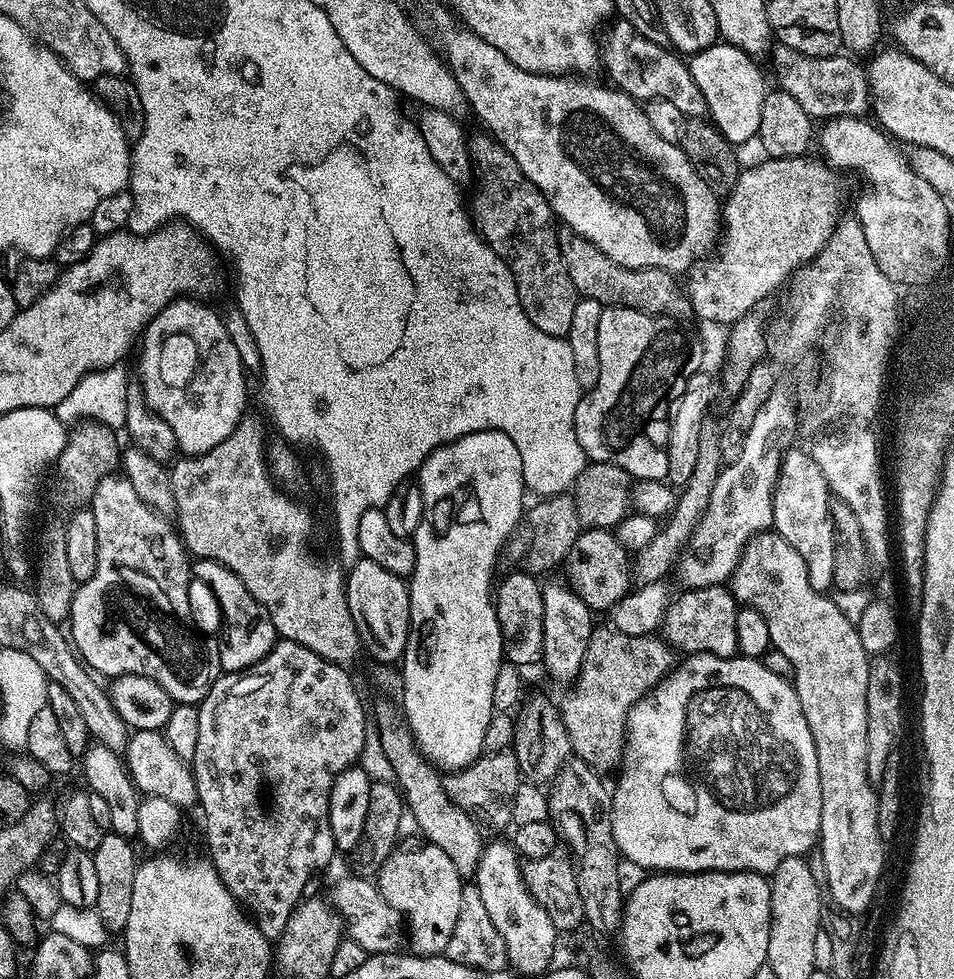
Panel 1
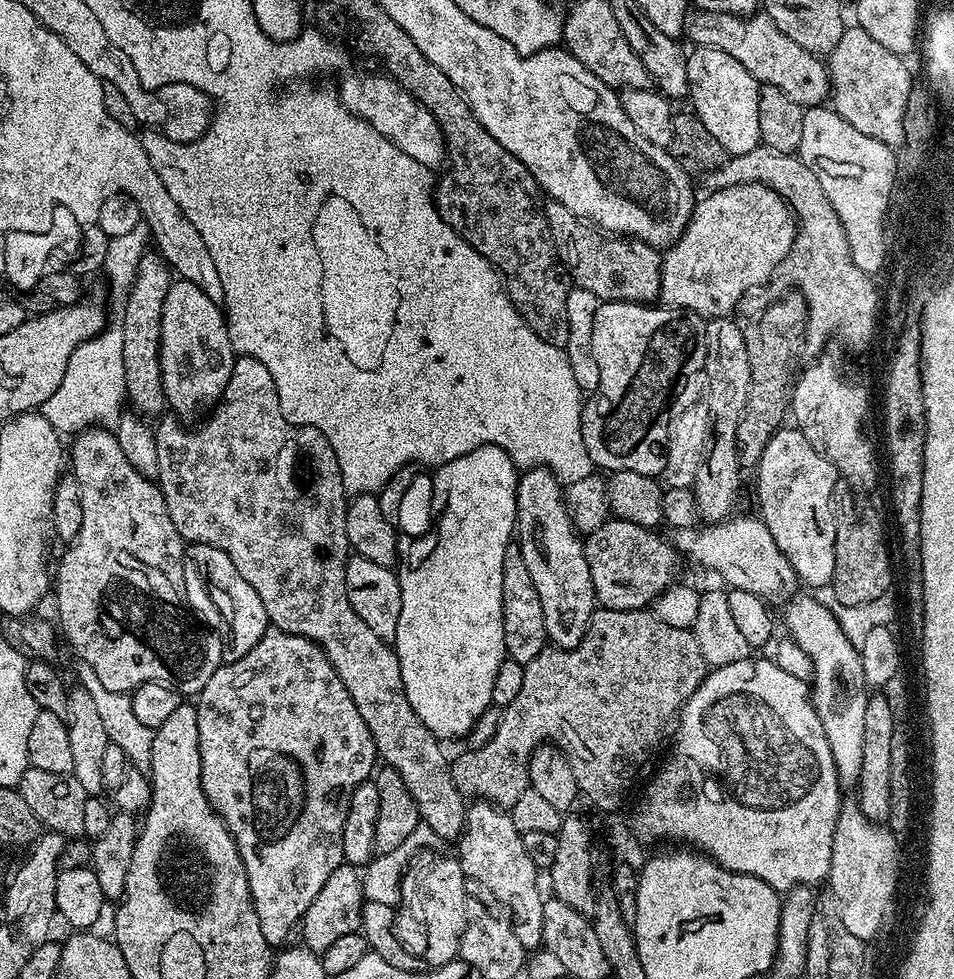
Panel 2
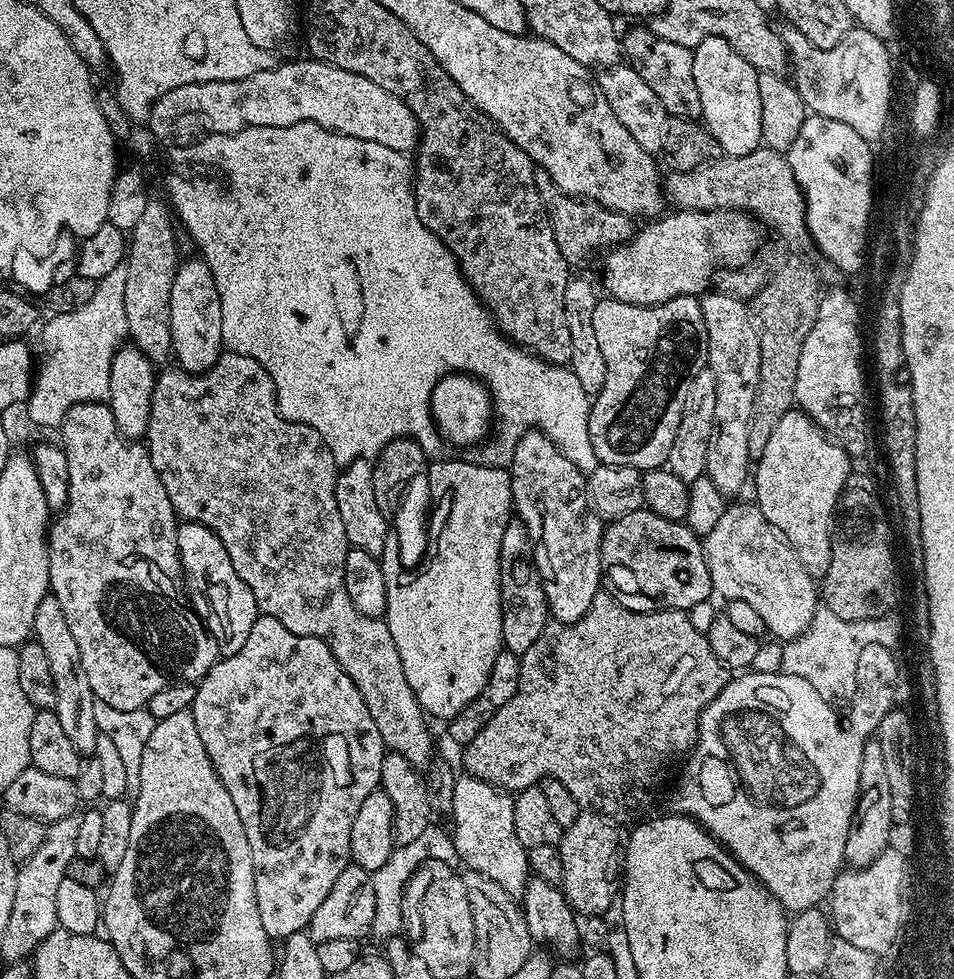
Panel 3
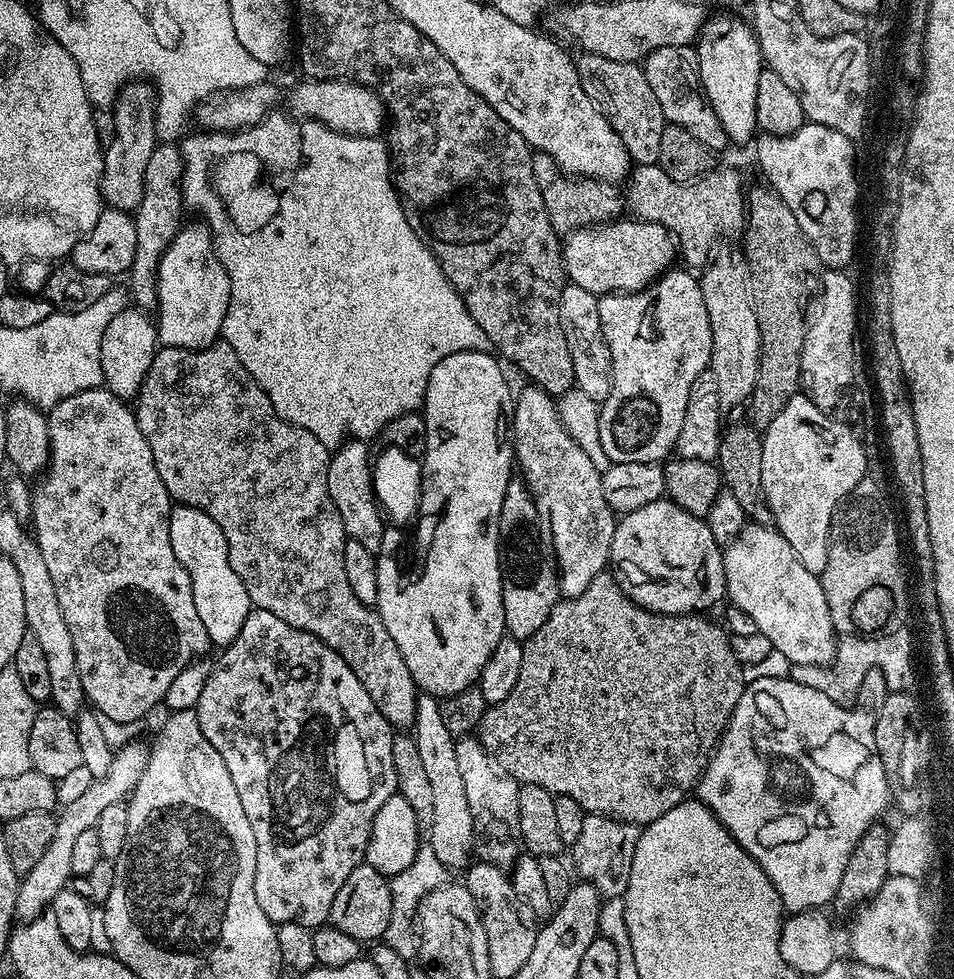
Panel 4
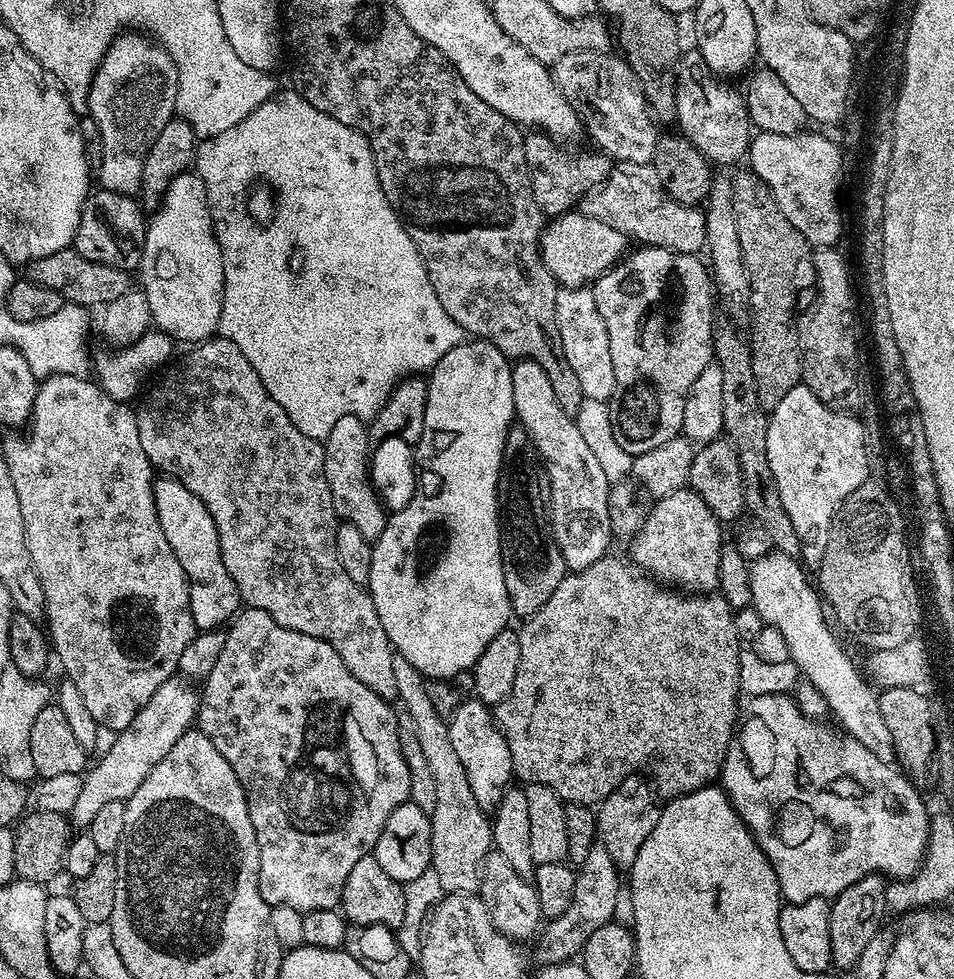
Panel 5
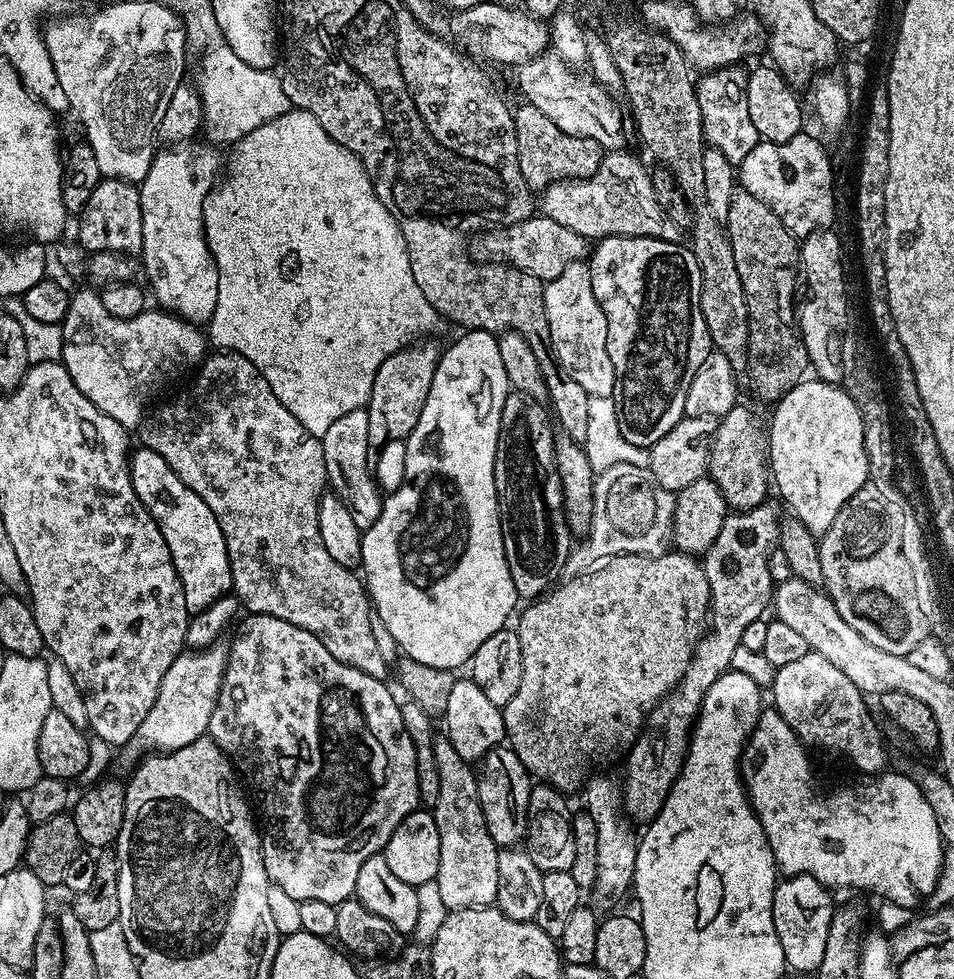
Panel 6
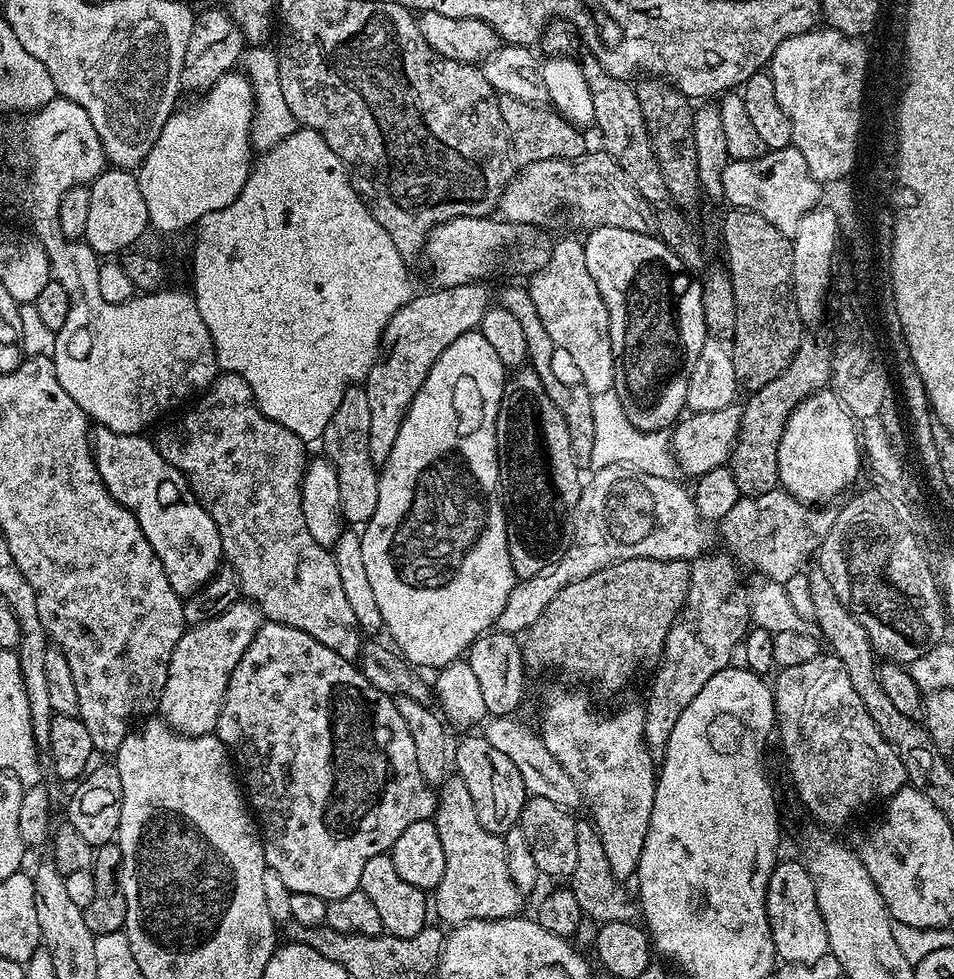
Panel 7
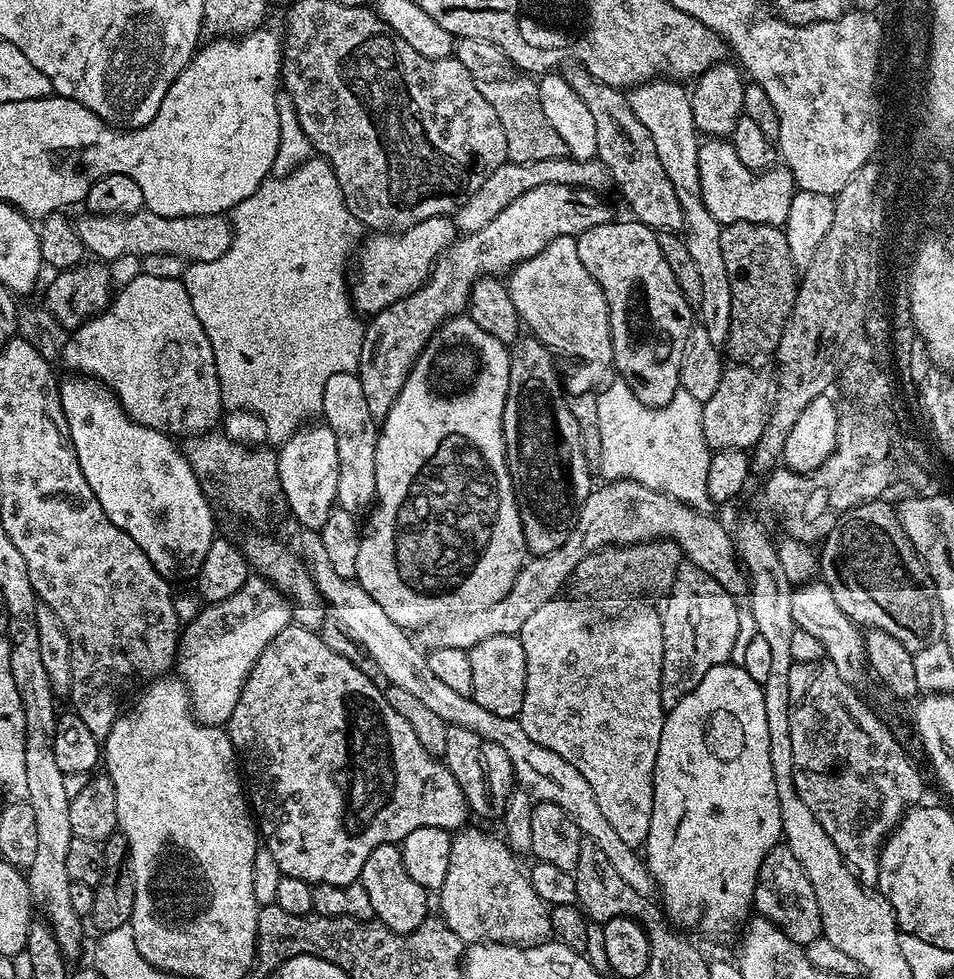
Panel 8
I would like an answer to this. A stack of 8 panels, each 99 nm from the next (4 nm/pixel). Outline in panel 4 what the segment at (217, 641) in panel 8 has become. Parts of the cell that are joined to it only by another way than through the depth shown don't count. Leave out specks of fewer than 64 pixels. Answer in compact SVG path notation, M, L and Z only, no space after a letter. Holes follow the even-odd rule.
M131 742L115 749L114 758L110 762L110 770L107 771L106 776L93 779L92 785L75 802L63 805L59 809L54 826L54 838L50 840L50 846L46 846L46 854L42 854L42 858L38 858L38 863L34 866L34 870L27 872L19 881L16 890L15 919L17 921L27 922L38 918L51 905L52 899L63 888L69 887L73 877L70 870L70 858L76 839L84 831L95 828L100 815L108 807L114 806L114 802L127 801L142 778L142 770L146 770L150 748L147 743L140 743Z

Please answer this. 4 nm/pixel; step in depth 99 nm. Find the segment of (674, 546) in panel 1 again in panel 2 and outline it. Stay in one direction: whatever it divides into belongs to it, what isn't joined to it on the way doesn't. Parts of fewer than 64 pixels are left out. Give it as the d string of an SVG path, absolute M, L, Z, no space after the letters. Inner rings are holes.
M726 316L707 321L708 345L702 376L708 379L708 441L704 447L702 466L698 466L698 478L691 486L697 517L705 525L729 519L733 513L732 506L736 502L736 495L740 492L742 461L736 449L736 434L750 385L750 354L746 335L744 336L743 330L734 321L735 319Z

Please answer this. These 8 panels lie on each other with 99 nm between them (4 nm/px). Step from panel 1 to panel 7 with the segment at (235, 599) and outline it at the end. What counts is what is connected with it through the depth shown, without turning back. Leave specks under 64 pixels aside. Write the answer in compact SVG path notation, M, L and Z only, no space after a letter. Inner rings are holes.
M97 427L91 433L92 456L96 459L96 469L109 494L124 508L128 508L138 518L146 542L154 546L154 554L170 578L170 586L181 598L193 596L222 566L222 542L214 518L200 504L192 492L187 478L179 472L156 449L147 435L112 433Z

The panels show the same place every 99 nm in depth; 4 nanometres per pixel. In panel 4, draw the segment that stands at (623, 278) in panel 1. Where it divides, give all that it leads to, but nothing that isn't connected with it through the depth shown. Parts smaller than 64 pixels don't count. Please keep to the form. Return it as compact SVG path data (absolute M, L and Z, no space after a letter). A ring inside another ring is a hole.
M536 152L532 157L534 182L538 182L538 190L542 190L542 202L546 202L546 214L550 218L550 226L558 234L576 232L580 228L590 228L621 219L625 201L616 197L617 189L601 180L585 180L573 178L557 168L554 158L545 152Z

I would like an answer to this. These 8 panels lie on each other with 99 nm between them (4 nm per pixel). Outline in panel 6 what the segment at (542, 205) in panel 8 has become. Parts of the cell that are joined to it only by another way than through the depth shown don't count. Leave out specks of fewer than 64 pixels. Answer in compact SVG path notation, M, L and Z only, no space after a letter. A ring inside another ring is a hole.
M428 338L390 354L390 358L378 366L366 405L370 418L369 453L377 454L388 442L407 440L414 426L418 426L418 417L422 415L422 406L426 406L430 382L434 382L434 370L440 361L441 351L441 345L436 345L432 338Z

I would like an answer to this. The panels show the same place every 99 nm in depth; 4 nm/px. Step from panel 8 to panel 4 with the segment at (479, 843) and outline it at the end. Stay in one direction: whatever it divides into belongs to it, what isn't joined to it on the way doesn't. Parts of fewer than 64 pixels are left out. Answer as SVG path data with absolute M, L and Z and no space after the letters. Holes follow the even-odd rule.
M420 694L416 697L416 713L411 726L411 735L416 737L418 754L422 754L422 767L426 769L426 779L430 781L430 791L434 801L434 814L426 844L449 870L467 869L474 856L476 831L474 820L470 818L470 805L466 803L466 790L462 787L462 774L458 771L458 762L454 759L457 737L446 730L442 722L441 701L437 697Z

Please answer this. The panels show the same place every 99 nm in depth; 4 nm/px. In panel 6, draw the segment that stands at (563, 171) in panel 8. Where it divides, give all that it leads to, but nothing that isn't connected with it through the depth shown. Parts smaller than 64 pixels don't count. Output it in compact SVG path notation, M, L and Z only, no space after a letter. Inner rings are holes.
M628 150L605 151L602 162L594 174L590 174L585 180L556 180L549 187L543 189L538 200L539 211L546 218L554 218L558 226L566 226L574 230L574 234L584 237L589 242L604 239L605 236L645 236L646 238L658 238L659 240L679 241L682 229L674 222L664 217L662 206L658 206L656 191L652 185L649 169L640 165L636 156L631 156Z

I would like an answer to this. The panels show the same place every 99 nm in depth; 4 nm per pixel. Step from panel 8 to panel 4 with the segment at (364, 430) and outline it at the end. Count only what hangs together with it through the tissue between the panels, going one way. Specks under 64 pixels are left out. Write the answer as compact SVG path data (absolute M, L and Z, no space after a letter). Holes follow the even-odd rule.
M349 438L335 449L331 453L332 461L328 467L328 485L330 498L334 498L334 510L338 510L338 518L342 518L345 537L366 546L366 550L379 553L382 542L386 539L386 516L373 484L373 461L370 456L368 458L368 447L365 441Z

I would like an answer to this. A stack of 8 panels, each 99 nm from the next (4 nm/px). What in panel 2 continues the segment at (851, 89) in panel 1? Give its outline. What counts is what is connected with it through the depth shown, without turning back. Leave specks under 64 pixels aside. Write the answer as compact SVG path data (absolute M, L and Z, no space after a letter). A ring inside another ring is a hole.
M696 10L686 25L686 36L693 40L693 45L701 48L726 50L730 58L742 62L742 66L746 66L761 84L778 86L782 94L794 98L803 109L823 105L829 99L832 78L828 75L827 63L817 53L802 50L798 42L786 38L786 34L782 34L766 15Z

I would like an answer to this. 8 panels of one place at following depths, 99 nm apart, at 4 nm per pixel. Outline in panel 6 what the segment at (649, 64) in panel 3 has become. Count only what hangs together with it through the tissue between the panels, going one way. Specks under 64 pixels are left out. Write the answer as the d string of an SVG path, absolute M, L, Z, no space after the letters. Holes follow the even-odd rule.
M733 66L731 68L719 68L716 72L701 75L695 81L696 97L698 98L698 110L702 112L702 130L707 147L722 150L726 162L738 166L754 150L754 146L761 143L758 130L754 130L754 121L750 118L750 105L746 102L746 86L748 85L749 69L744 66Z

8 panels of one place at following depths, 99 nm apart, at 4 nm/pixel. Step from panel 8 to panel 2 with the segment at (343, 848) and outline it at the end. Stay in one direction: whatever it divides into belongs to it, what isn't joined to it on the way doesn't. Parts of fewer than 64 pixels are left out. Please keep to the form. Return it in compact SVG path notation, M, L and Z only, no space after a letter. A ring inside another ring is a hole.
M269 627L267 634L261 638L258 646L254 646L254 650L250 650L250 654L242 654L242 658L221 663L220 668L210 674L210 682L206 682L206 686L199 692L195 706L198 714L198 746L202 758L202 790L212 809L224 819L224 824L238 846L238 854L246 866L252 905L258 914L258 922L262 926L266 942L273 946L283 945L283 940L295 928L297 931L306 910L310 910L310 902L318 898L318 890L326 886L326 878L330 878L330 874L334 874L334 870L338 870L338 866L344 863L342 826L346 826L346 810L350 806L354 790L358 790L360 784L365 784L377 767L374 738L366 727L366 722L362 722L362 714L358 714L358 706L354 706L350 690L346 690L342 678L338 678L328 655L312 640L291 636L280 628Z

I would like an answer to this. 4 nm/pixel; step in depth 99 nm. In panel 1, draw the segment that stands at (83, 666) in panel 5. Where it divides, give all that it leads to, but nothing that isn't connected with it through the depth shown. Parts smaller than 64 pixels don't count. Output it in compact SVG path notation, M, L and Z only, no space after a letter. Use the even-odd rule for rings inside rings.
M120 474L98 482L90 507L98 522L98 566L94 566L92 577L83 581L72 595L71 643L85 665L101 677L138 674L158 682L176 704L199 705L222 675L220 640L207 636L192 617L192 600L188 597L188 583L194 580L190 556L173 521L138 498L131 482Z

